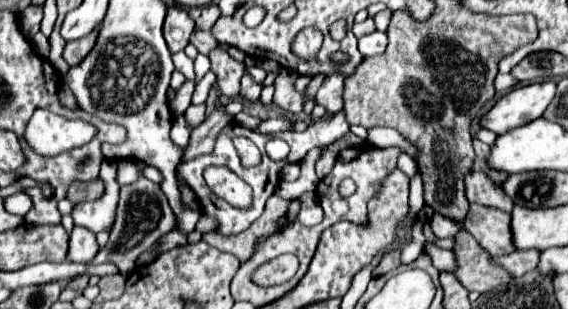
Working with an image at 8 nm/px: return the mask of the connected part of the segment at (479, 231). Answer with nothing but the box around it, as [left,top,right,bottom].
[464,204,510,256]

